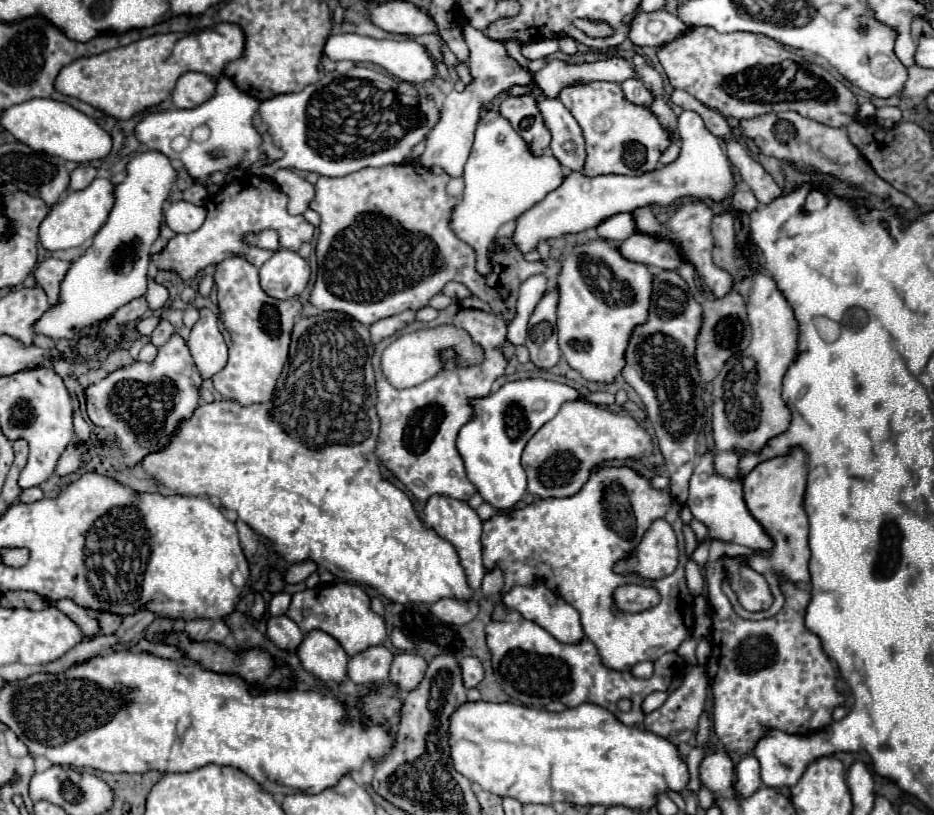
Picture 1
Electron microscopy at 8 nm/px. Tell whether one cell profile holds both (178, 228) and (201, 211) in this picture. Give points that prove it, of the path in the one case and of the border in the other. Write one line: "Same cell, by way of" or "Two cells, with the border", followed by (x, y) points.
Same cell, by way of (191, 223)

